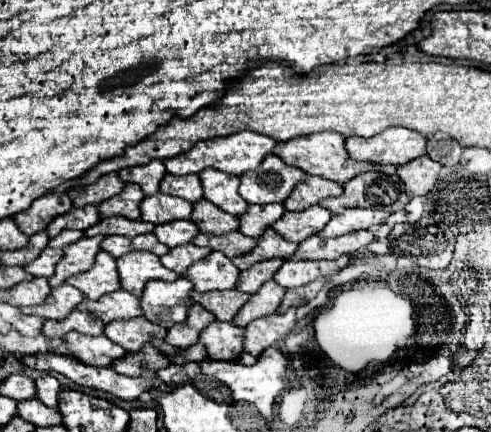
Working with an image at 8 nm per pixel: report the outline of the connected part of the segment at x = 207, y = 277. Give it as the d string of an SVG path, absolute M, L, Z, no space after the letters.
M213 251L207 259L193 263L185 277L191 277L193 285L197 291L207 293L207 291L225 291L225 289L235 289L237 279L239 279L239 267L225 257L219 251Z

